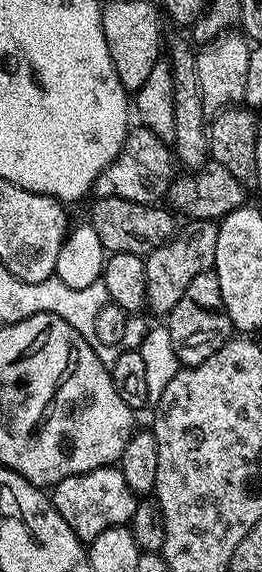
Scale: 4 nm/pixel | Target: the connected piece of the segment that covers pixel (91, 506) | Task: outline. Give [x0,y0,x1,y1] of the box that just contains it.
[50,465,138,543]

